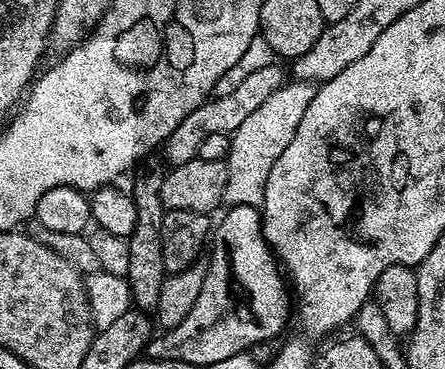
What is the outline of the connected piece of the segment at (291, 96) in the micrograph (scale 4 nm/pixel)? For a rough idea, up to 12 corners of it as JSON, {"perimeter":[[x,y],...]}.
{"perimeter":[[316,82],[284,83],[230,134],[228,206],[262,206]]}

